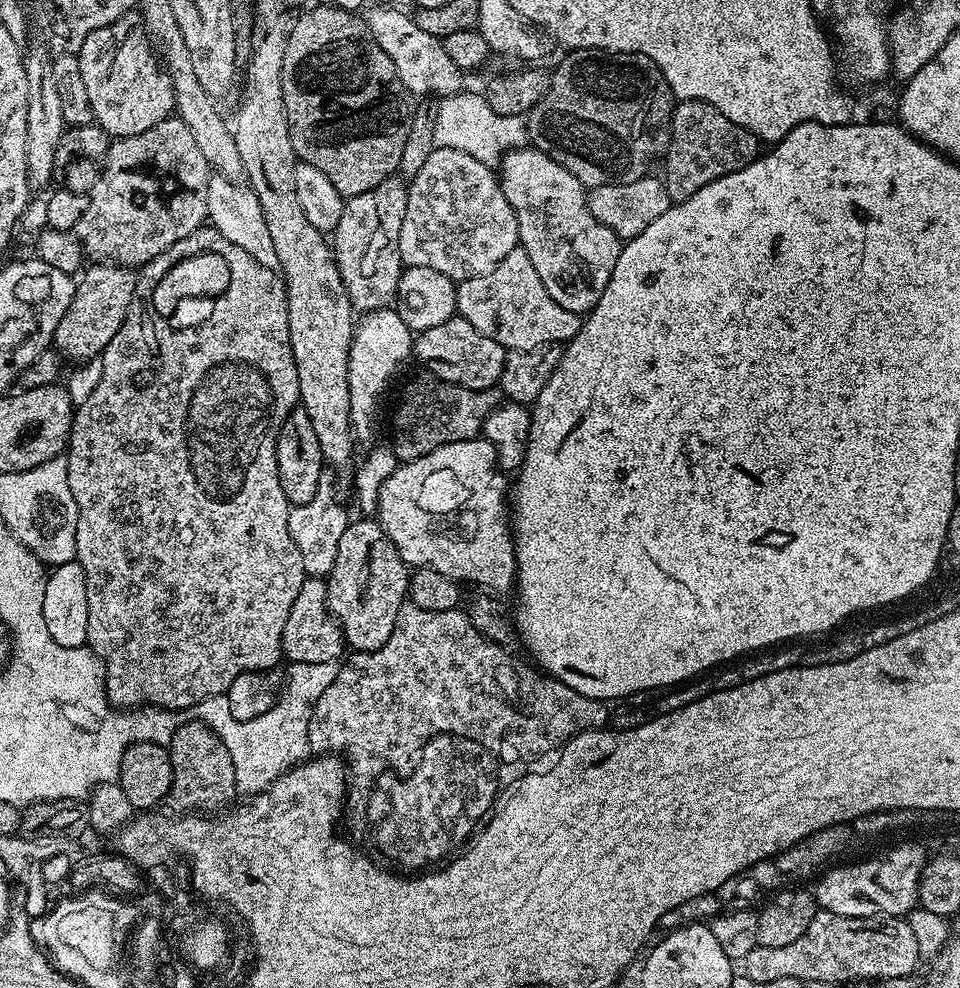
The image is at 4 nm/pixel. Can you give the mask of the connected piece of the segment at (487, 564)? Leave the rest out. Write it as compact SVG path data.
M483 438L450 442L396 467L394 474L382 482L375 515L404 563L413 569L433 568L465 585L481 584L481 589L492 594L511 593L516 583L516 542L510 527L510 484L504 480L505 473L498 470L496 447L491 442Z

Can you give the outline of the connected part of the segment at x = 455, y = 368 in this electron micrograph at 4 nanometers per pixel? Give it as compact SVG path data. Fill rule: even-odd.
M458 314L438 326L430 326L430 330L419 333L414 340L415 359L420 359L431 375L474 390L486 390L499 385L505 355L506 350L494 342L494 338L486 338L486 334L474 330L474 326L470 326L470 322Z

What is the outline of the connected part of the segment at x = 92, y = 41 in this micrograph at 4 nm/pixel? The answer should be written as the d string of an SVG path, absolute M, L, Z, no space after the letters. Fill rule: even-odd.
M130 11L122 18L86 34L86 42L82 42L79 52L75 55L78 58L82 83L86 85L86 95L90 98L92 119L99 124L103 132L108 133L109 137L142 134L142 130L150 130L150 126L158 126L158 122L167 120L173 115L176 106L174 86L158 59L154 41L148 35L148 29L145 28L139 11Z

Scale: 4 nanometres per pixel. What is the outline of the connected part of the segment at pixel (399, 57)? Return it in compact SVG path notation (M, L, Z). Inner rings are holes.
M370 8L367 9L366 31L372 41L386 52L390 62L394 62L402 86L406 86L413 97L443 98L461 91L463 84L460 83L465 73L456 65L454 58L446 54L441 37L426 34L426 30L421 30L411 15L407 16L396 8Z

